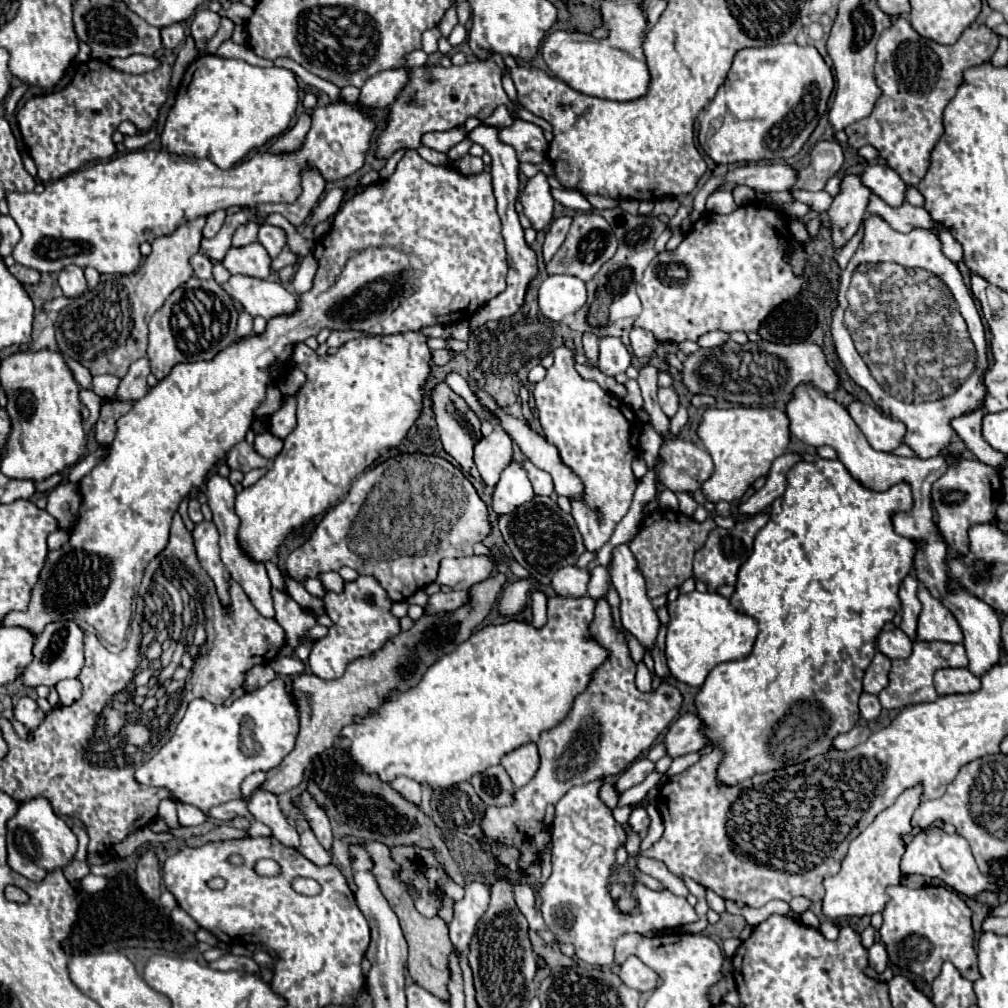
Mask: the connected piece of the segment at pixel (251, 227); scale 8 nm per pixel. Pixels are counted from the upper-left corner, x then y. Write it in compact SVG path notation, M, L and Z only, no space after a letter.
M250 220L250 222L242 224L242 226L236 230L236 234L234 234L234 238L232 238L232 244L234 244L234 246L246 246L246 244L254 242L256 238L258 238L258 224Z

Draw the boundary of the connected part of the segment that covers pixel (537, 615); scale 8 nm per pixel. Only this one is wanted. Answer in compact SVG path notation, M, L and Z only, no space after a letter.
M535 588L530 593L530 607L532 611L532 624L535 628L541 628L547 622L547 598L539 589Z

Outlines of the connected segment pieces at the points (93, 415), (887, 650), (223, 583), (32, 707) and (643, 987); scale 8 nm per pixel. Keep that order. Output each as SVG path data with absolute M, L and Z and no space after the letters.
M82 390L82 392L80 392L80 400L82 400L82 402L88 406L88 410L90 410L90 416L88 416L86 424L88 424L88 428L92 428L92 430L94 430L94 424L96 424L98 414L100 414L102 398L100 398L100 396L96 396L92 390Z
M894 628L890 632L880 632L876 646L890 660L908 658L912 654L912 640L900 628Z
M203 520L200 526L194 528L194 542L196 542L196 554L202 564L202 568L210 574L210 578L216 584L218 596L224 604L228 604L228 578L222 560L220 560L220 548L218 548L218 529L213 522Z
M22 696L18 700L18 704L14 706L14 716L30 730L30 736L32 736L32 730L44 720L44 712L38 708L36 700L30 698L30 696Z
M630 956L622 966L620 966L620 978L626 986L638 990L638 992L648 992L656 988L658 974L648 968L640 958Z

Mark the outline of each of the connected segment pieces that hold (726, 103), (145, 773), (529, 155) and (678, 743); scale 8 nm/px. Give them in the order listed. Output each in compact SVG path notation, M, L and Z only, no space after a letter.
M778 44L764 48L744 48L734 56L734 64L726 82L718 88L714 100L702 112L697 137L700 148L718 164L792 158L800 152L804 142L818 126L818 120L826 112L832 86L834 80L830 68L812 46Z
M274 678L264 688L236 698L230 706L192 700L170 742L144 762L134 778L140 784L166 788L176 800L208 812L212 806L240 798L242 780L252 772L274 768L278 764L274 762L278 760L274 756L286 756L286 752L292 752L296 736L298 708L294 700L290 700L286 682Z
M516 118L512 126L500 130L500 140L516 150L520 162L542 164L547 159L549 143L544 130L534 122Z
M694 712L682 714L668 730L664 738L668 746L668 756L676 758L688 752L700 752L704 746L708 746L706 730L702 728L702 720Z

